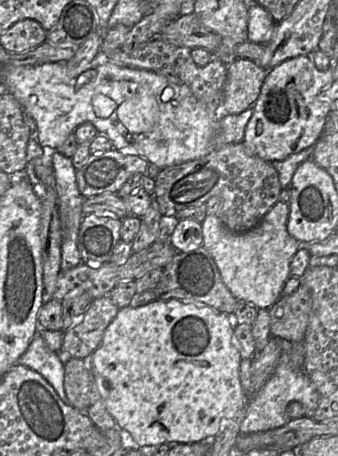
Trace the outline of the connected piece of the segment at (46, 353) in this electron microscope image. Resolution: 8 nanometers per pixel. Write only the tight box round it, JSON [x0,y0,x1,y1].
[18,333,69,405]

